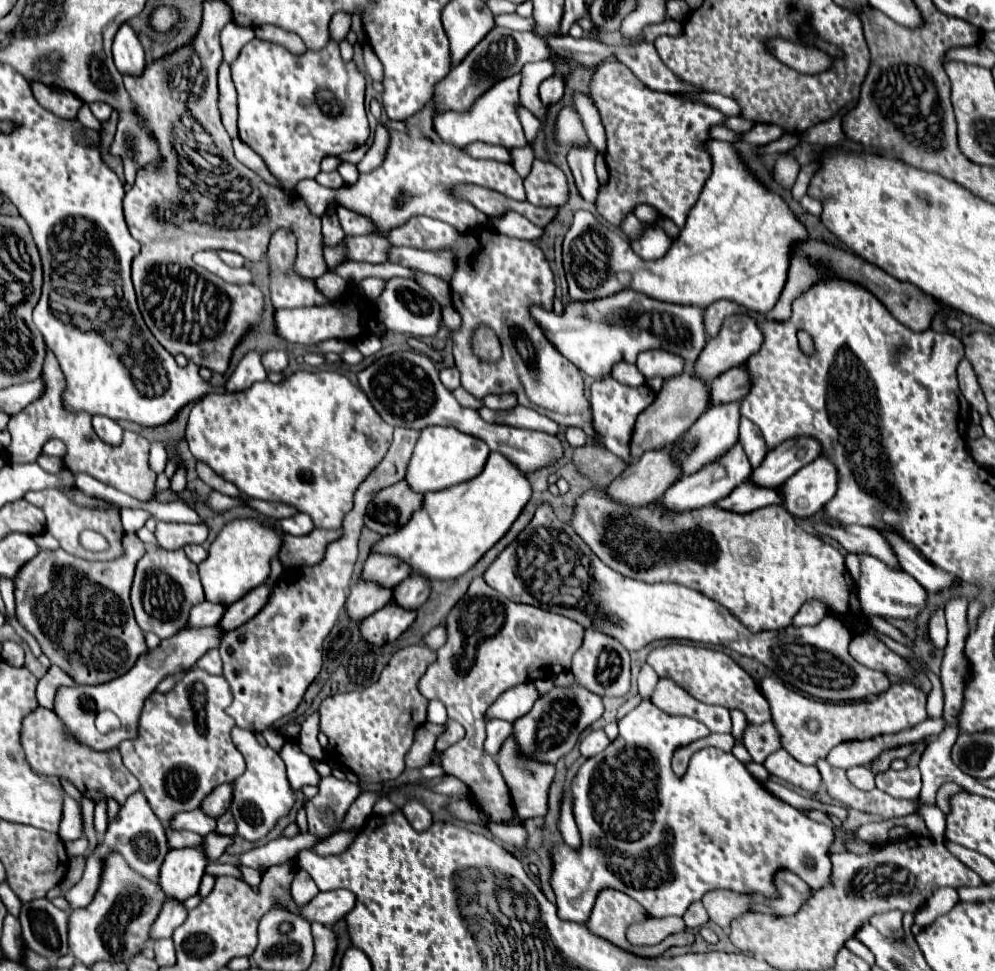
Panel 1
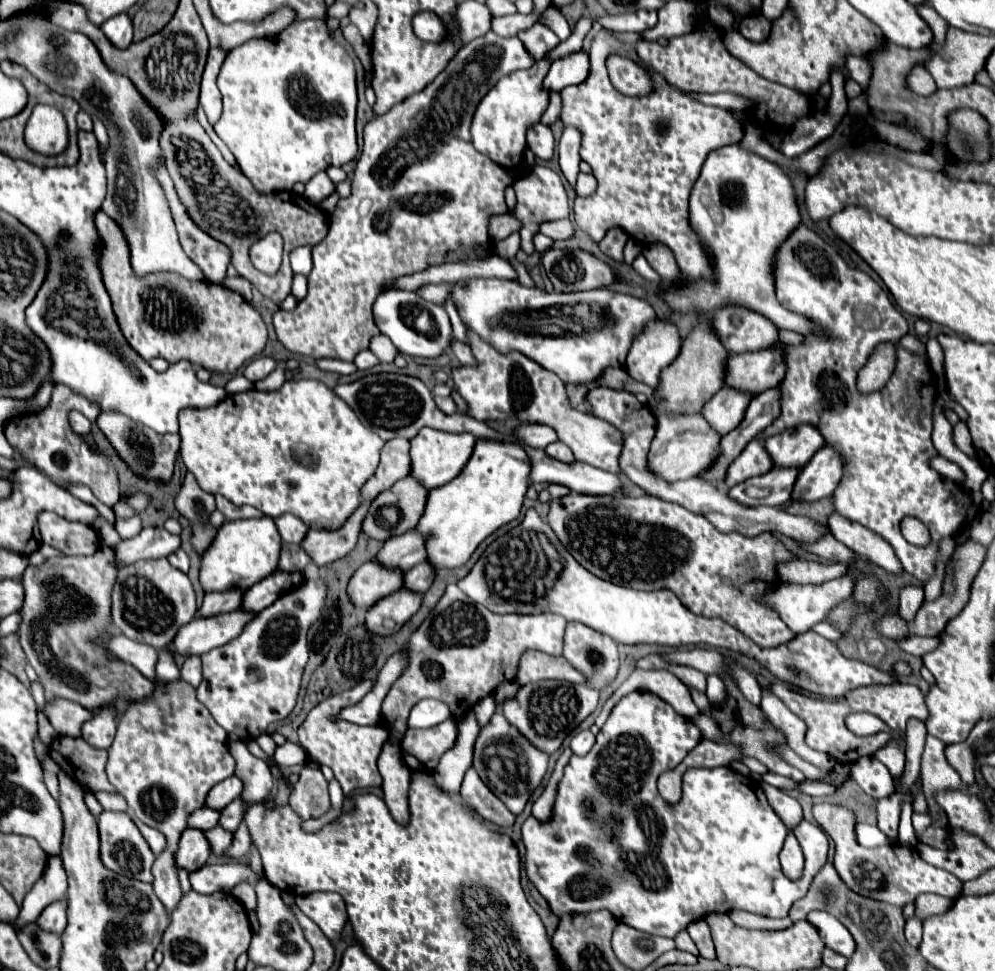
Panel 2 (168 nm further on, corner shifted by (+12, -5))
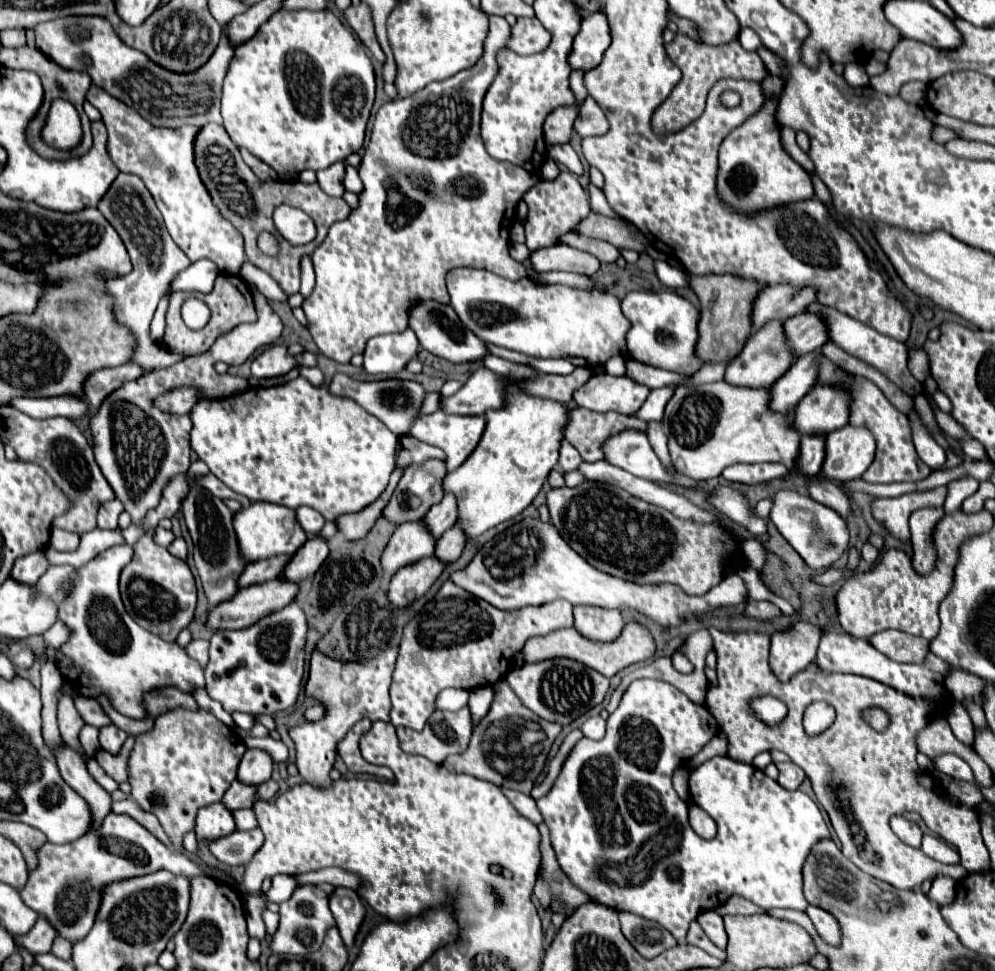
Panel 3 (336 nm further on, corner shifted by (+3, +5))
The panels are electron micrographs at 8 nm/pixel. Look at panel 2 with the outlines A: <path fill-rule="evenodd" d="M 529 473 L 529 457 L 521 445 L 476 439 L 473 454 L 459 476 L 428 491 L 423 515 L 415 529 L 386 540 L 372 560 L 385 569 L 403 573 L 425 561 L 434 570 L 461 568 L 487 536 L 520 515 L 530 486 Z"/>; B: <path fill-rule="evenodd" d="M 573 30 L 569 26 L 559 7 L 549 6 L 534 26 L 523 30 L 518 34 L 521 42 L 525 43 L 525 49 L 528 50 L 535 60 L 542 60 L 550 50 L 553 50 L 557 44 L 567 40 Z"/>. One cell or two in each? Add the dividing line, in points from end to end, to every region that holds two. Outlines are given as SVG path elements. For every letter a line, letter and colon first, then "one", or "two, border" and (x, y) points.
A: two, border (415, 530), (423, 536), (424, 549), (427, 552), (426, 560)
B: two, border (537, 22), (544, 23), (560, 41)

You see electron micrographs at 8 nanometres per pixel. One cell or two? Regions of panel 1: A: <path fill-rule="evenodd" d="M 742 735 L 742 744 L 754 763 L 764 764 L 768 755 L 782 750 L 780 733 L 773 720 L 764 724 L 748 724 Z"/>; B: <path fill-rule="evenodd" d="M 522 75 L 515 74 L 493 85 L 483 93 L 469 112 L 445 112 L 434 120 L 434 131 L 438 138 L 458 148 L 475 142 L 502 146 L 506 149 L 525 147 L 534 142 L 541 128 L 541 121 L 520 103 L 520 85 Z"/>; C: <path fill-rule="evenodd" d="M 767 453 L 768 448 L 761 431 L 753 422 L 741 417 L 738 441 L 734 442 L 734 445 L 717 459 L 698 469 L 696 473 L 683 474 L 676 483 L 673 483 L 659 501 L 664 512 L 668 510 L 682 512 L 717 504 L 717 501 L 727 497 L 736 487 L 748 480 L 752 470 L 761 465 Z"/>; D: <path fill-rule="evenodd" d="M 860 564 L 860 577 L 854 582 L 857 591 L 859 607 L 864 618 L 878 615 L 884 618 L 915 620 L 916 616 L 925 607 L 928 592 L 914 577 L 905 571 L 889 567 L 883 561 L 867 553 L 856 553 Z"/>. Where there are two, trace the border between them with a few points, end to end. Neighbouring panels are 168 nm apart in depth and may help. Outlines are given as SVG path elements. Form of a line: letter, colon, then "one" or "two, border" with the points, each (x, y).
A: one
B: two, border (519, 102), (516, 114), (528, 144)
C: two, border (737, 441), (741, 444), (752, 469)
D: one

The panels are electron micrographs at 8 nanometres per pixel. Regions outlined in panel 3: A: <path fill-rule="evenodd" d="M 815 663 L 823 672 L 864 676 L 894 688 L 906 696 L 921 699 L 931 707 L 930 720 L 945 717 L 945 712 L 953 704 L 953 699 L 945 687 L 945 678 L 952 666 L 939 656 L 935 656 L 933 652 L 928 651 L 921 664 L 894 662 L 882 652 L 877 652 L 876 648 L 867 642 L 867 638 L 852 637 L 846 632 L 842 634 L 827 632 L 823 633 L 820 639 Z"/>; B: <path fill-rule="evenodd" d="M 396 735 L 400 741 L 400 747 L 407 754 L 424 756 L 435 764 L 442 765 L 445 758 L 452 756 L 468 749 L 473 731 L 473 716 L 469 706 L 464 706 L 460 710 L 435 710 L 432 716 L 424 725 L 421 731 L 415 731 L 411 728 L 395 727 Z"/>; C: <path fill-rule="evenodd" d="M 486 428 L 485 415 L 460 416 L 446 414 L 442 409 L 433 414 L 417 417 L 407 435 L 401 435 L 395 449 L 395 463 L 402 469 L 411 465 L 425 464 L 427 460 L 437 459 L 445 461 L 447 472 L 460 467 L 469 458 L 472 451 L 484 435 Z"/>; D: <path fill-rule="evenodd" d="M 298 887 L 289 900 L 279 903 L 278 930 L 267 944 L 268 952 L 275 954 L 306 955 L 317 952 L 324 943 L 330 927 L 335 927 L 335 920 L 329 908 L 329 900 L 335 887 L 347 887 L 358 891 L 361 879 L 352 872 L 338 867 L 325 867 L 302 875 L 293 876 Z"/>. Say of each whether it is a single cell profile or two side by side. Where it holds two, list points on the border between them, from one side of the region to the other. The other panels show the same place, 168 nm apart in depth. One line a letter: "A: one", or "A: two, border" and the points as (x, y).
A: one
B: one
C: two, border (407, 435), (439, 447), (445, 453), (445, 460)
D: two, border (298, 885), (329, 882), (335, 886)

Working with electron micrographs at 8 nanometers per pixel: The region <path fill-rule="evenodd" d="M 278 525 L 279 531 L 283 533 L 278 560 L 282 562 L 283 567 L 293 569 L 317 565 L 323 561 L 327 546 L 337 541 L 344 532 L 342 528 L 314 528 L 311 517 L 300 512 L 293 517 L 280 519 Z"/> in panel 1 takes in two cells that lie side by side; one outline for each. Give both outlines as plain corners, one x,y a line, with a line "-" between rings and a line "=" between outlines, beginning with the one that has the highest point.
297,512
293,517
280,519
278,525
280,525
279,531
281,531
281,533
293,536
307,535
311,533
314,528
311,517
300,512
=
322,527
313,528
311,533
302,536
283,534
283,544
281,546
278,560
283,567
293,568
302,566
317,565
323,561
327,546
333,541
337,541
344,530
324,529

